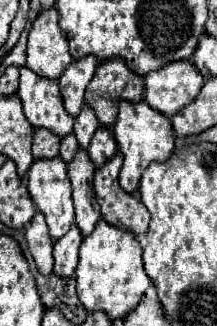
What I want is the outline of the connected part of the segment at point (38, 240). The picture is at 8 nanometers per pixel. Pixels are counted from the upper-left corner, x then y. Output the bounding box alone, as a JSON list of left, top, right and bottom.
[26,212,54,276]

